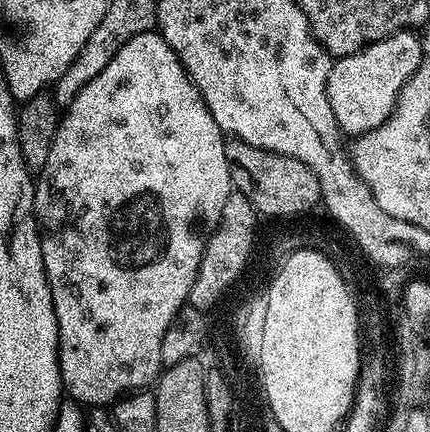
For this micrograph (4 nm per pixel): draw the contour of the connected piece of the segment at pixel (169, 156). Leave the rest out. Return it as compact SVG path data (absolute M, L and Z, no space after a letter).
M153 29L132 36L132 40L128 40L128 44L124 44L120 52L112 56L112 60L108 60L104 70L92 76L92 80L88 80L88 84L84 84L84 88L80 88L69 106L65 107L58 123L58 131L52 140L52 149L48 152L48 161L36 178L34 213L38 215L46 279L52 292L52 308L56 312L62 389L83 407L109 407L119 398L149 387L163 369L160 344L164 344L164 332L168 332L168 324L172 324L174 317L187 305L192 280L196 280L207 237L218 226L224 212L224 200L228 200L232 193L226 143L222 129L218 127L216 120L212 120L208 104L204 104L196 84L180 64L176 52L172 52L161 33Z

